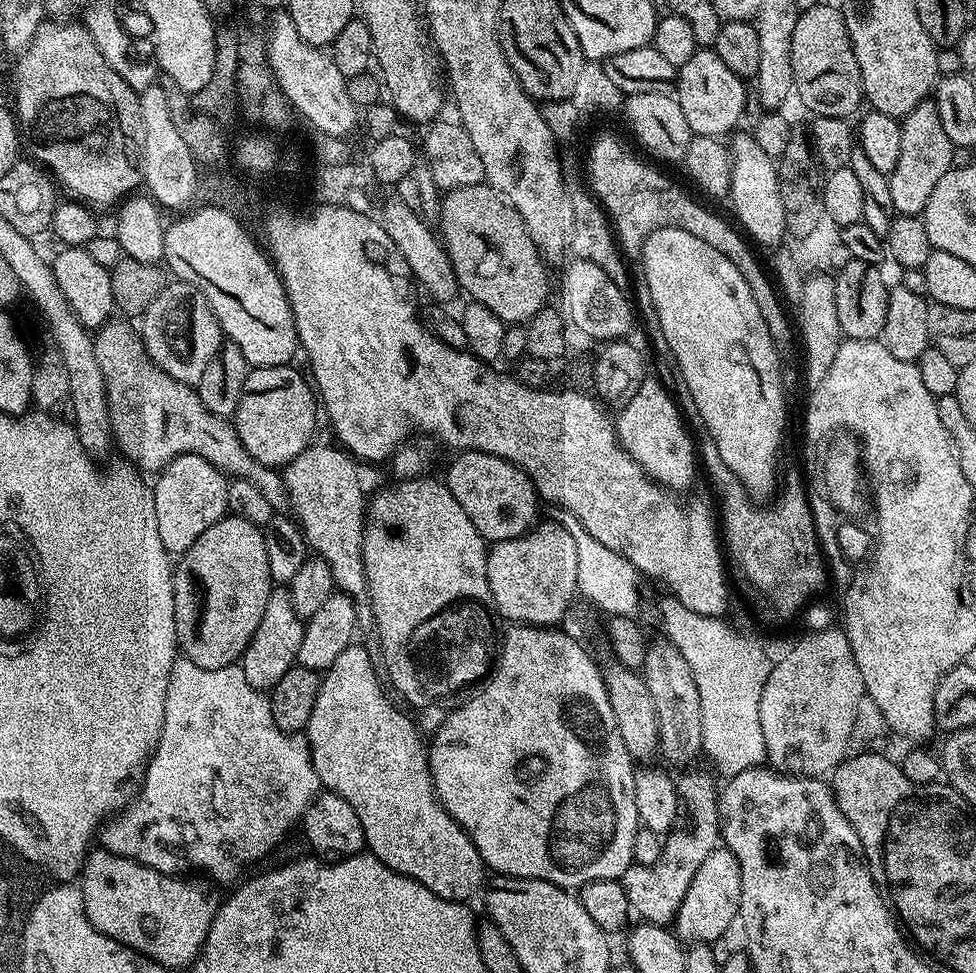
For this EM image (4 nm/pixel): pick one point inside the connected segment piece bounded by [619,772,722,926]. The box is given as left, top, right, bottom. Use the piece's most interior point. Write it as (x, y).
(655, 891)

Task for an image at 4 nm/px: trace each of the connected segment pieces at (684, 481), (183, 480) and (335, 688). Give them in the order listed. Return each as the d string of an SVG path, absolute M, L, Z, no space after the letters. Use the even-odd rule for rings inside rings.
M646 378L619 412L620 417L617 415L614 420L616 437L628 451L630 458L634 458L638 466L642 466L651 480L664 488L671 488L677 494L684 494L696 480L698 453L693 437L688 437L686 420L678 409L672 392L659 379Z
M182 454L161 468L151 485L158 534L169 554L182 554L228 512L229 477L198 454Z
M363 643L349 644L346 650L342 650L342 654L338 654L338 658L334 658L327 672L323 673L318 698L314 698L314 710L310 710L310 722L306 729L312 765L321 785L344 798L358 814L365 834L364 842L371 855L376 856L390 870L414 878L426 886L426 890L442 898L467 901L467 896L485 883L484 863L466 830L436 799L436 790L432 786L432 775L428 769L425 737L424 740L420 737L415 722L402 709L395 708L384 697L379 675L377 661Z

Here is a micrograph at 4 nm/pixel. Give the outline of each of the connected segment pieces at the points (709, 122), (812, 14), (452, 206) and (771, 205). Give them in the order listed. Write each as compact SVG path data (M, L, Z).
M697 47L695 54L690 58L690 62L686 62L679 68L674 81L674 95L678 106L682 106L686 126L690 126L690 130L698 136L724 138L726 135L725 137L727 137L733 131L731 128L743 118L744 103L747 102L748 96L750 100L749 89L747 92L744 89L744 84L745 81L738 74L734 74L734 70L730 70L730 66L726 66L726 62L722 62L722 58L718 58L718 54L711 47Z
M817 2L817 4L808 10L801 12L798 22L794 26L794 34L791 35L791 70L792 82L794 85L795 95L800 95L800 100L806 107L812 111L813 117L818 116L843 116L845 118L851 117L851 112L855 110L859 104L864 100L864 87L862 86L861 71L858 68L858 60L854 55L853 44L850 42L849 31L846 30L845 18L843 11L839 7L832 7L824 2Z
M487 183L445 191L440 200L438 232L442 237L444 250L452 263L457 285L463 291L465 288L472 295L469 297L475 303L494 310L494 314L498 314L498 318L504 321L505 325L523 325L534 319L549 303L549 265L540 255L536 243L530 238L522 218L508 205L508 201L500 193L495 192Z
M755 135L735 136L731 137L733 140L732 144L730 143L732 173L728 183L727 199L732 200L732 208L740 219L739 227L752 240L754 238L760 244L779 245L783 241L780 239L785 239L786 236L786 214L782 210L777 161L768 156L766 150L762 150L762 146L758 146Z

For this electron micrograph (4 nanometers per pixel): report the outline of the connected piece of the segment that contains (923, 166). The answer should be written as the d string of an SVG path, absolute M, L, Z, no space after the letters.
M929 98L914 106L914 110L900 120L900 129L902 151L898 153L898 166L894 166L888 177L890 198L894 198L894 209L899 215L919 217L930 202L942 174L953 167L954 149L950 138L946 138L946 130L942 130L935 99Z

